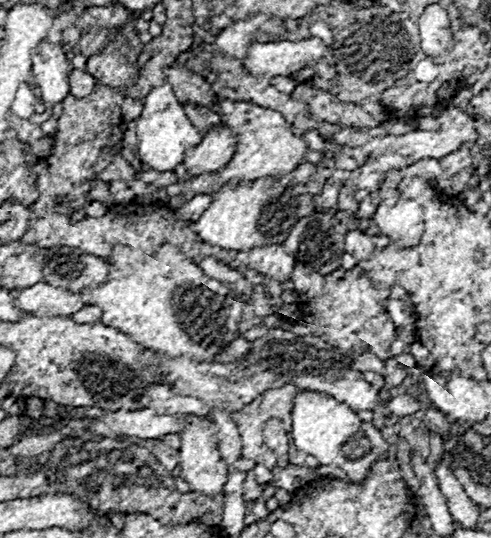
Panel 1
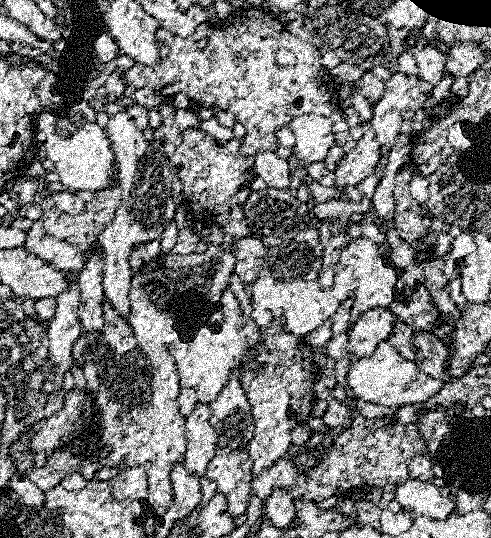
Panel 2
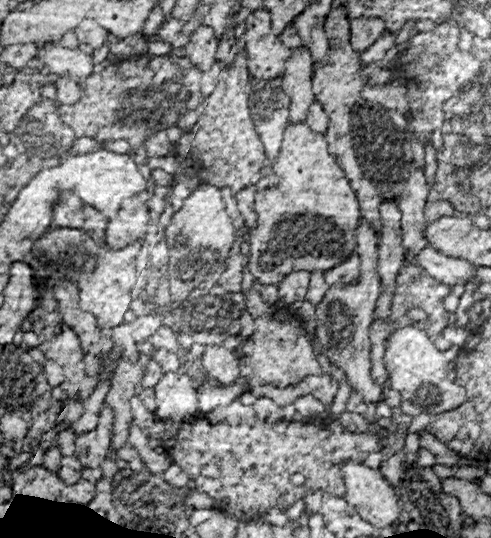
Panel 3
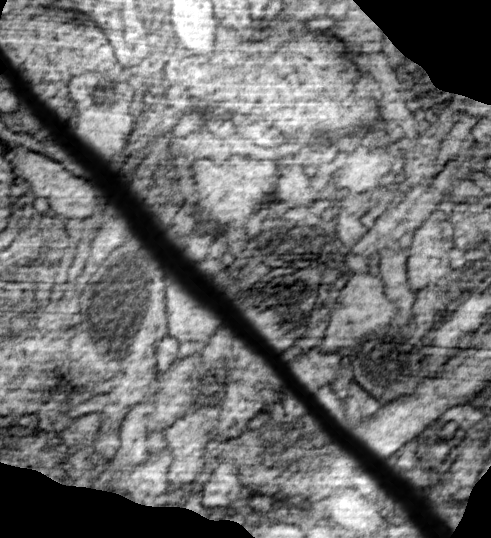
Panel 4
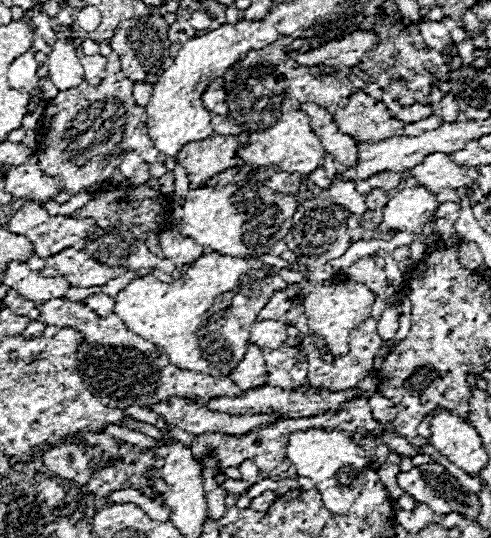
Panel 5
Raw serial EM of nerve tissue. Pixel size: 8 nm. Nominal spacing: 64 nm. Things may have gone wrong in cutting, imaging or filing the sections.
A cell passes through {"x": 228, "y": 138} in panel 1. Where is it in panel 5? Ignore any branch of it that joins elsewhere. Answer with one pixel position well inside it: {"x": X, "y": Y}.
{"x": 201, "y": 159}

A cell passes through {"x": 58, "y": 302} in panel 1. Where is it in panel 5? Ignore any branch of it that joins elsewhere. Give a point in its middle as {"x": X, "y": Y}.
{"x": 75, "y": 266}

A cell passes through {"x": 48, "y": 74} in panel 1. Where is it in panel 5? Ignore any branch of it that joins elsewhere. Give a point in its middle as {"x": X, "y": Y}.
{"x": 64, "y": 69}

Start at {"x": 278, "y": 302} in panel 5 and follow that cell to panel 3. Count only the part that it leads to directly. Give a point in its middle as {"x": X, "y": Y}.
{"x": 294, "y": 287}

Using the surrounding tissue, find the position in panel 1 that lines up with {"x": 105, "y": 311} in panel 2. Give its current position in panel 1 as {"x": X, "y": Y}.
{"x": 175, "y": 384}

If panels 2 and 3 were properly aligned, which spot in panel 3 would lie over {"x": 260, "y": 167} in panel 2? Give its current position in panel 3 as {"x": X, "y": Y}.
{"x": 231, "y": 361}

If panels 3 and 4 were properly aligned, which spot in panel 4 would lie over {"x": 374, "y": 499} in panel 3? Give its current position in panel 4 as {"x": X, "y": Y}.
{"x": 192, "y": 15}

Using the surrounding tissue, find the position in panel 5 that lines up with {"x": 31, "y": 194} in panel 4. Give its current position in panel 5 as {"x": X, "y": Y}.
{"x": 166, "y": 500}

